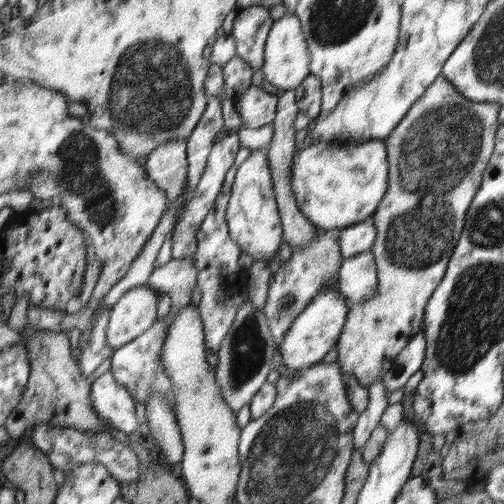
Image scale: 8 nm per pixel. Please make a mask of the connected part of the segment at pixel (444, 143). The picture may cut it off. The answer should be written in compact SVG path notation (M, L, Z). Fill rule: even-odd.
M440 74L420 95L420 99L416 100L416 104L412 105L409 112L406 112L406 116L400 120L400 123L394 128L392 134L385 139L386 151L388 151L387 160L388 165L390 166L388 188L386 188L382 200L378 203L377 209L372 216L372 221L376 227L376 240L374 240L374 244L372 244L372 248L369 250L369 252L374 255L377 268L377 295L366 302L350 305L345 327L342 329L336 343L336 350L338 350L337 362L339 362L342 372L351 375L352 378L358 382L358 385L368 388L374 384L374 382L381 381L382 378L384 378L385 371L389 370L393 360L398 356L398 353L406 344L408 344L408 341L411 338L414 338L418 332L423 330L423 316L427 302L445 275L447 264L451 259L451 254L457 246L461 233L463 232L468 207L470 206L478 187L480 187L490 157L492 156L492 153L494 153L495 136L500 126L500 124L498 124L498 116L501 107L499 102L475 103L474 101L466 99L465 96L462 96L462 94L453 87L453 84L449 80L446 80L446 78Z

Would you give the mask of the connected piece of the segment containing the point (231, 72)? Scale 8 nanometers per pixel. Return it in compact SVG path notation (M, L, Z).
M234 55L223 67L226 96L236 102L248 88L252 87L253 68L238 55Z

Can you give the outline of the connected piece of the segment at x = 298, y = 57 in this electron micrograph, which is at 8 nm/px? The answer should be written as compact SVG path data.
M286 14L284 17L273 21L265 42L263 55L264 60L261 66L263 80L270 89L276 92L279 92L279 90L295 90L311 74L308 47L301 29L301 22L296 14Z

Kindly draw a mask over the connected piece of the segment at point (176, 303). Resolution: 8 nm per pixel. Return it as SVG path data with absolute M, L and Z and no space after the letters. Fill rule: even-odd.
M192 257L170 259L148 277L146 286L171 298L170 316L181 308L190 305L192 290L197 286L198 269L192 263Z

